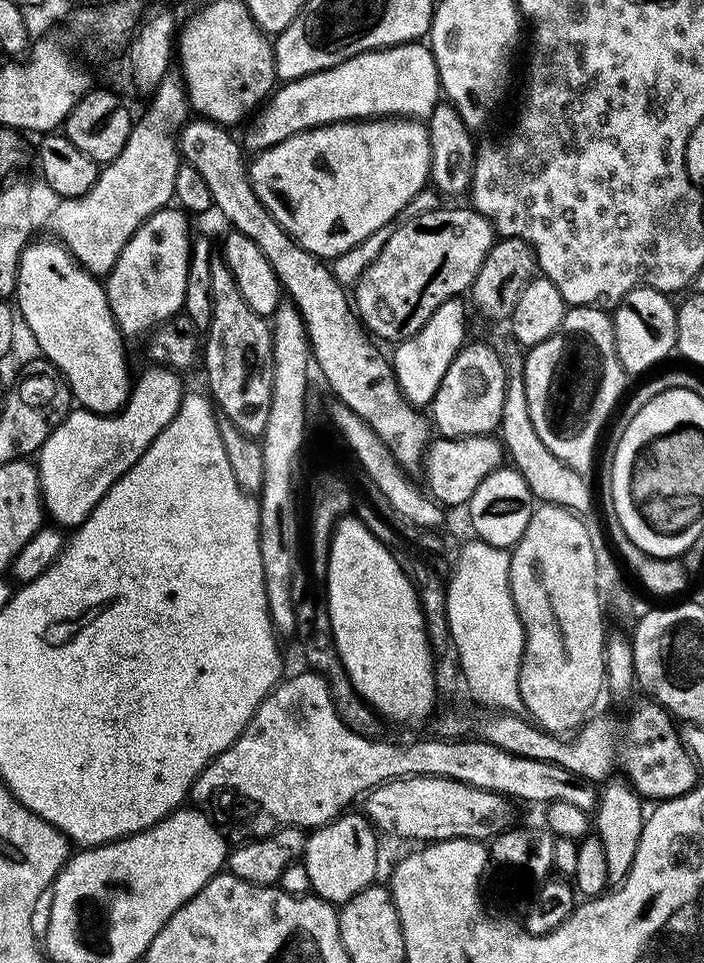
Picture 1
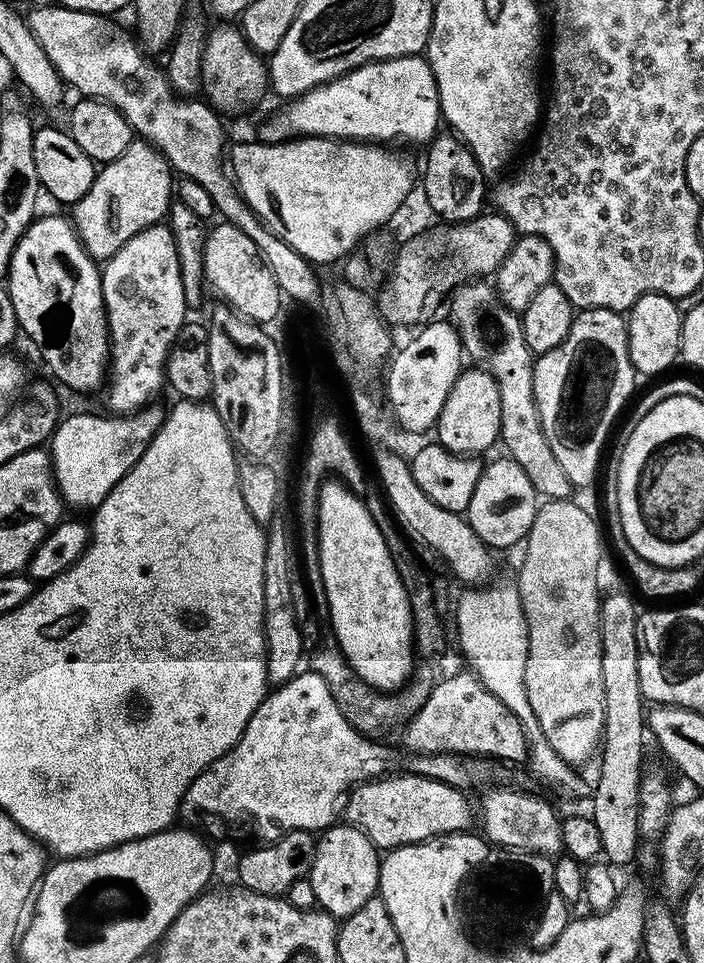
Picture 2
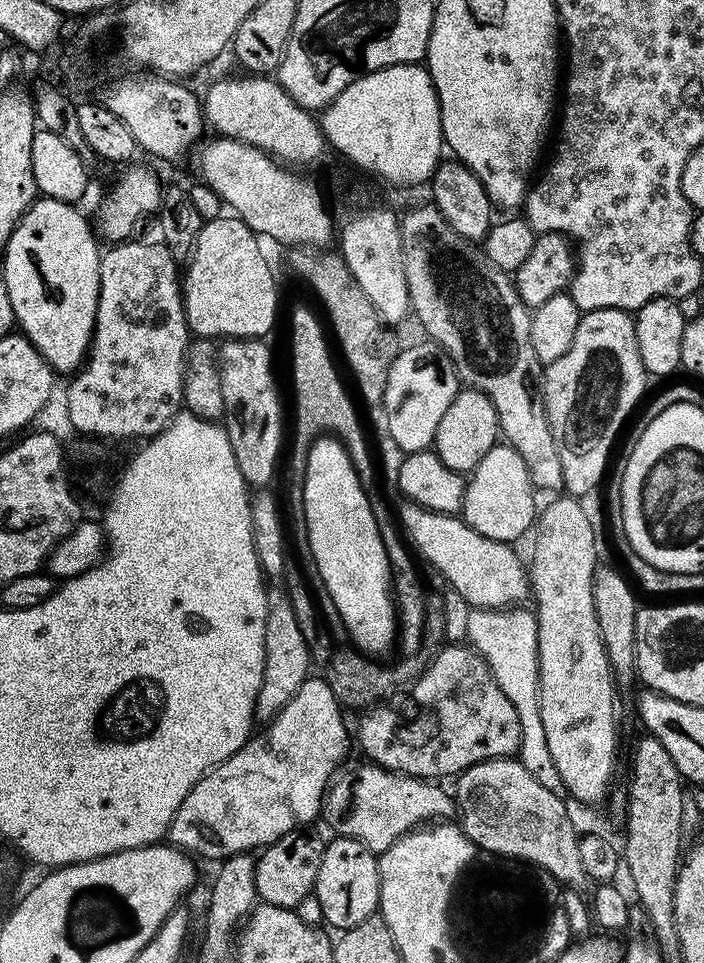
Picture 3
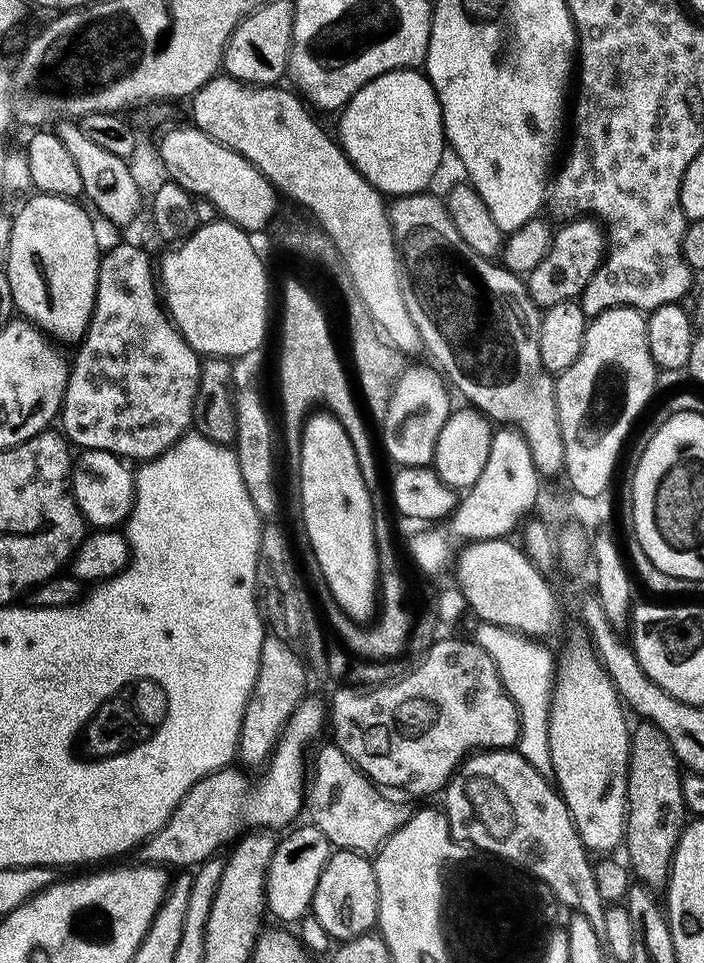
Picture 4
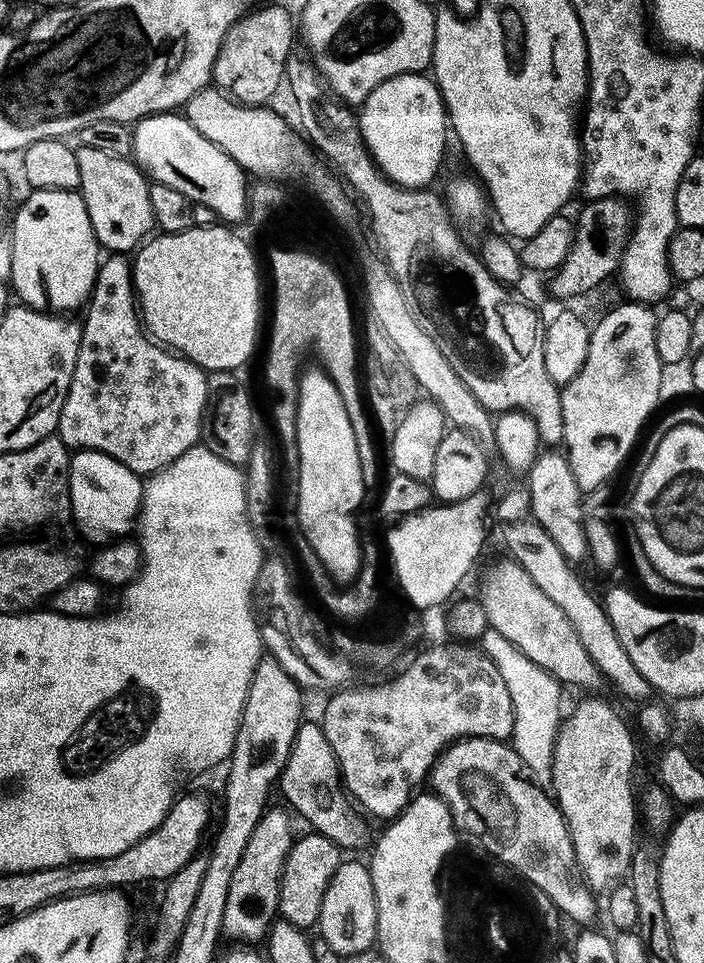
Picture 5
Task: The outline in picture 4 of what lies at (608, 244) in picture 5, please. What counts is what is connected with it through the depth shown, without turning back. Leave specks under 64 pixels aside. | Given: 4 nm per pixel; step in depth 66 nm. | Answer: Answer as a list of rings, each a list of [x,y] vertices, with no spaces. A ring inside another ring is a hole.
[[[572,218],[561,224],[564,225],[557,227],[552,235],[550,250],[526,277],[528,297],[541,310],[581,296],[607,255],[606,232],[599,220]]]

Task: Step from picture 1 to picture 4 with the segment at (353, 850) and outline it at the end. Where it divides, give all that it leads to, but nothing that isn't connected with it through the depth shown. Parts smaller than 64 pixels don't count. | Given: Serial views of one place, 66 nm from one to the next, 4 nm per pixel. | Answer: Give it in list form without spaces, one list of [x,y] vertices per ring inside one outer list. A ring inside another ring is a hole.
[[[333,851],[332,857],[326,862],[326,870],[322,870],[322,878],[318,878],[318,890],[314,890],[311,915],[316,916],[316,924],[328,936],[333,936],[336,942],[353,940],[359,936],[371,933],[377,927],[378,921],[378,882],[373,861],[361,852]]]

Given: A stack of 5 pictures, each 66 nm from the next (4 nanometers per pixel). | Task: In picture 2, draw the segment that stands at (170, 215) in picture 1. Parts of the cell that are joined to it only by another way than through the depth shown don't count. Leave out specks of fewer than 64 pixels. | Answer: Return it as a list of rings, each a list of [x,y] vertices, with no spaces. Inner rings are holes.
[[[161,222],[153,224],[150,228],[144,228],[138,234],[134,234],[134,238],[130,238],[130,242],[126,242],[126,246],[122,246],[122,250],[118,250],[111,256],[109,260],[103,261],[102,271],[100,273],[100,281],[102,282],[102,298],[104,299],[104,313],[108,319],[108,371],[106,373],[106,389],[104,400],[108,403],[107,411],[112,414],[131,414],[140,411],[142,408],[148,407],[157,399],[156,395],[163,389],[166,384],[166,365],[168,362],[168,352],[172,349],[172,344],[176,340],[176,336],[180,333],[180,328],[186,322],[186,305],[184,295],[182,294],[182,273],[178,266],[178,250],[174,246],[174,234],[168,229],[167,223]]]

